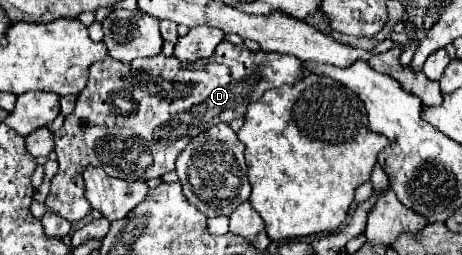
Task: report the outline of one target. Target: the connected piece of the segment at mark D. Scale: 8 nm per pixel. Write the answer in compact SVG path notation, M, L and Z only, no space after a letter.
M222 41L214 55L212 57L206 57L202 61L196 61L196 63L186 63L182 65L182 61L174 61L174 57L164 57L164 55L158 55L158 57L150 57L150 59L134 59L130 63L120 63L120 61L114 61L112 57L106 57L104 61L98 61L90 67L90 79L88 79L88 85L86 89L78 95L76 99L76 107L74 111L64 119L64 125L54 133L54 151L58 155L58 173L54 175L52 179L52 185L50 185L50 192L46 197L46 207L50 211L56 211L60 213L62 217L66 217L68 221L80 221L84 219L92 207L90 203L86 201L84 197L84 185L82 185L82 169L86 169L86 165L98 165L102 167L108 175L112 177L120 177L120 179L128 179L128 181L148 181L152 177L162 177L164 173L168 171L174 171L174 163L176 163L176 157L180 155L180 151L188 145L188 141L194 137L194 135L200 135L202 131L210 129L210 125L216 125L216 123L230 123L232 119L236 117L244 117L246 113L246 107L254 101L258 101L262 97L264 91L268 89L274 89L274 87L282 87L282 85L294 85L298 83L300 79L304 77L304 67L302 67L302 61L296 59L296 57L286 57L286 55L280 55L280 53L252 53L248 51L246 47L236 47L236 45L230 45L228 41Z

